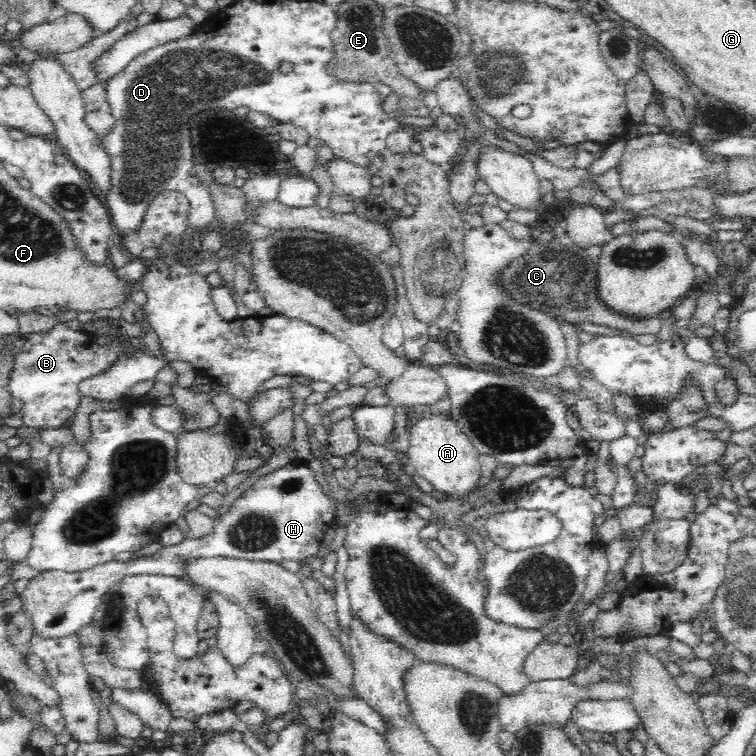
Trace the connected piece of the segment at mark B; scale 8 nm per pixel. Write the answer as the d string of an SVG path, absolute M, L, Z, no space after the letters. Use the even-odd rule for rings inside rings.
M56 324L48 332L38 332L38 334L23 337L23 349L15 358L13 372L9 378L8 388L13 398L12 416L16 415L19 410L23 410L22 424L30 426L30 428L58 429L68 426L66 422L70 422L74 418L76 410L80 408L79 384L90 378L104 376L105 373L112 371L123 357L128 357L128 354L136 354L136 347L132 343L128 343L131 338L128 334L110 329L106 335L108 342L97 344L95 340L85 340L79 331L67 328L65 324Z

